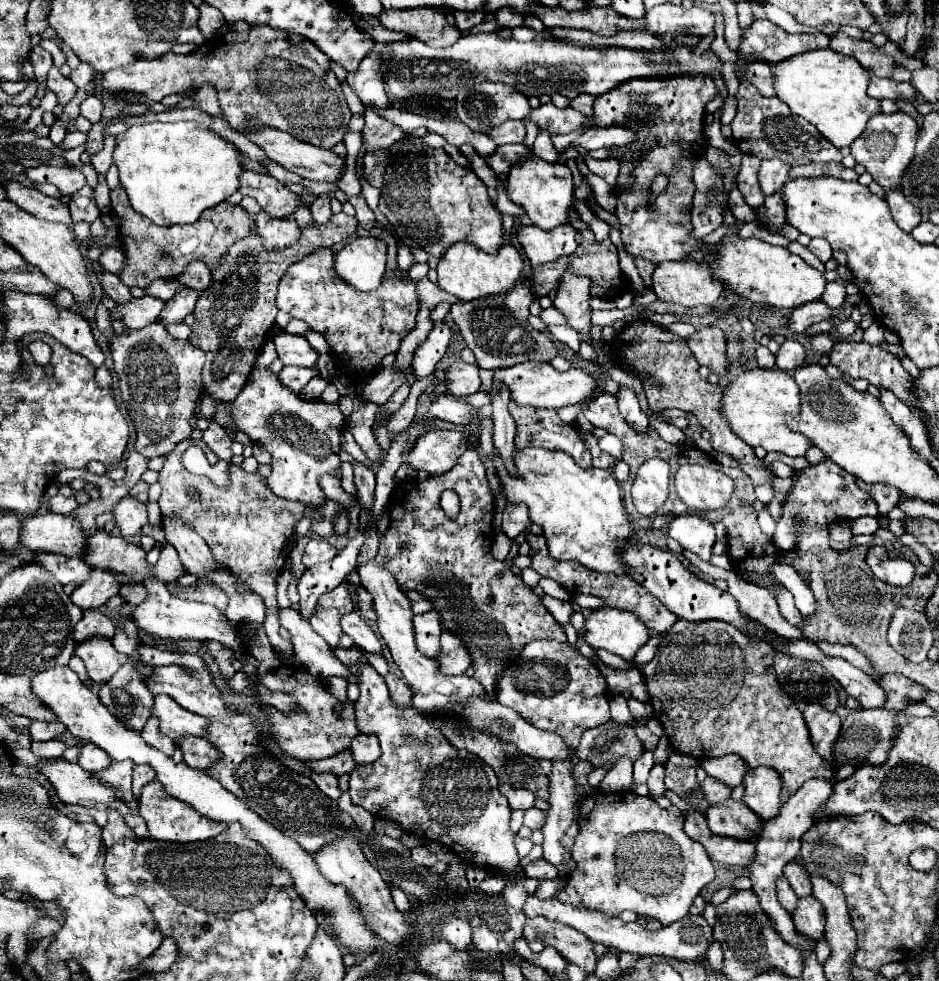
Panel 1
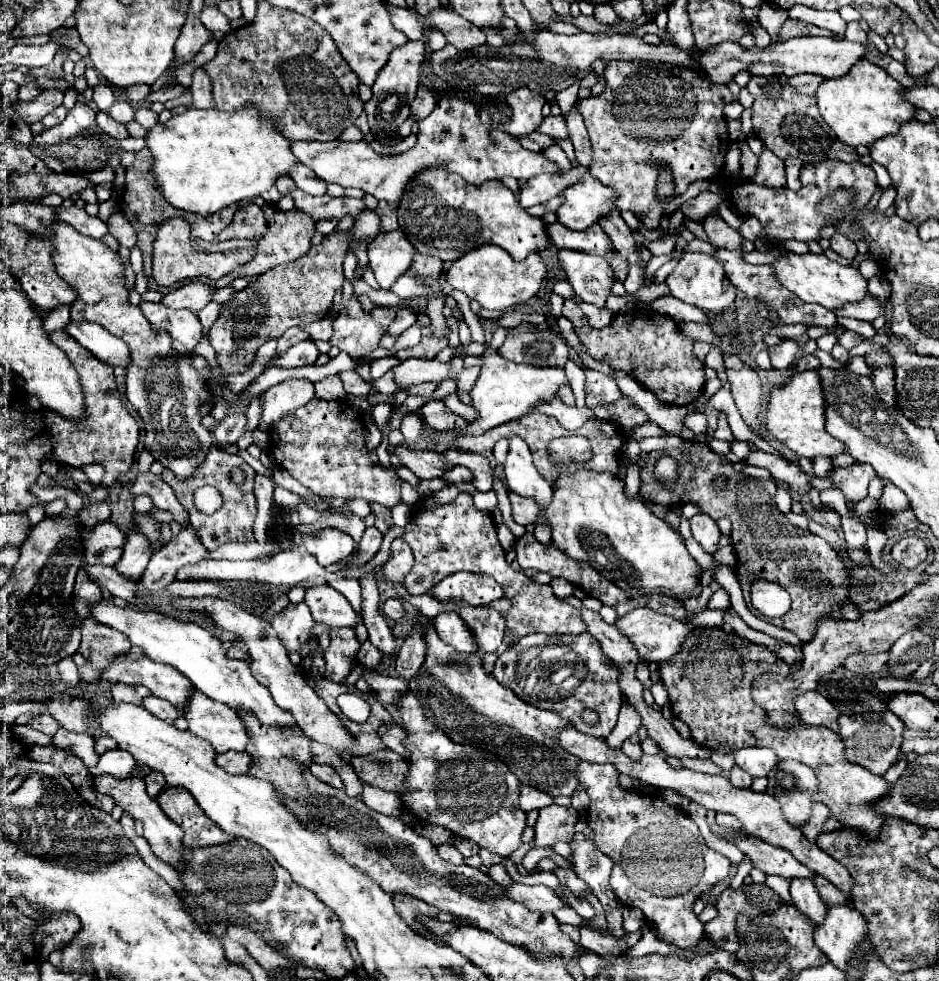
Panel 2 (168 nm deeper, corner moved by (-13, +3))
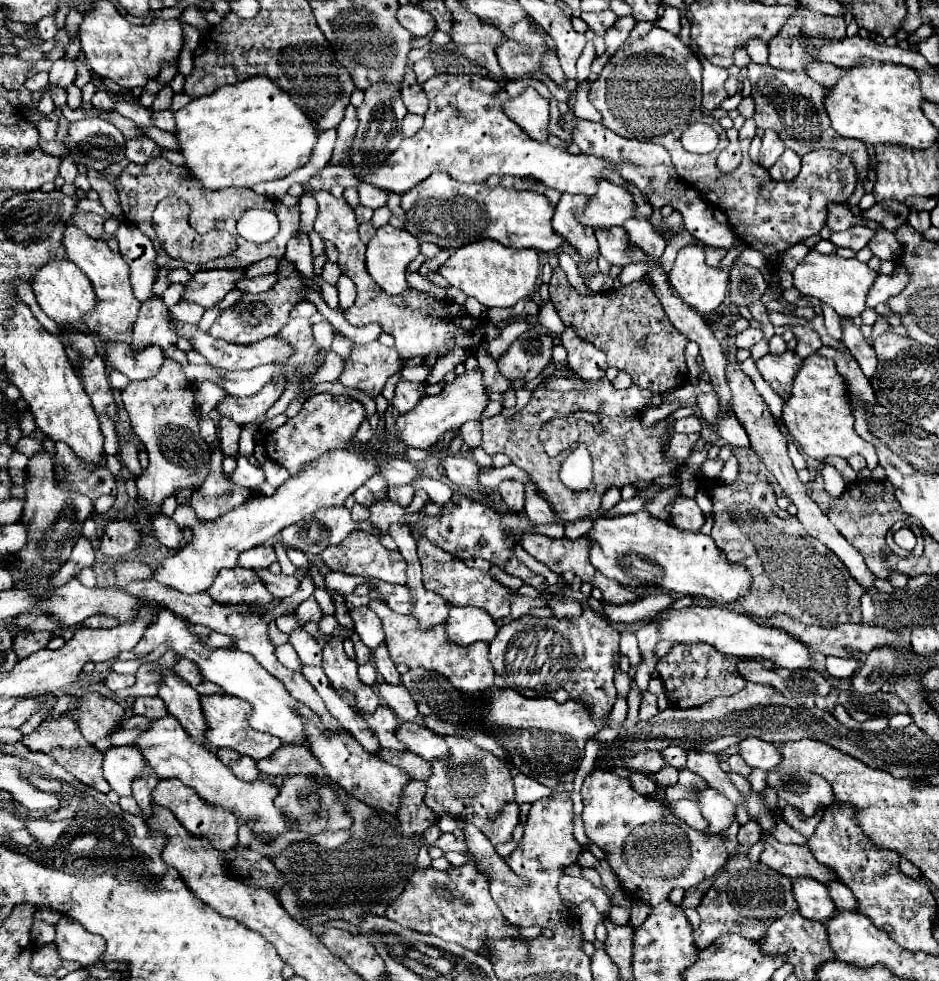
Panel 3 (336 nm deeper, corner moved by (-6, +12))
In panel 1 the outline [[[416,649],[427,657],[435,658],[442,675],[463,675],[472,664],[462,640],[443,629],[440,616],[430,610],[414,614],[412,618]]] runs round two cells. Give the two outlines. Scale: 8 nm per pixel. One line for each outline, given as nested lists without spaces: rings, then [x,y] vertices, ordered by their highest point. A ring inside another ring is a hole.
[[[430,610],[422,614],[414,614],[412,623],[416,649],[422,655],[435,658],[440,652],[440,636],[443,631],[440,616]]]
[[[443,629],[440,636],[440,652],[435,656],[435,661],[439,673],[449,676],[465,674],[472,664],[472,658],[462,640],[451,635],[447,629]]]

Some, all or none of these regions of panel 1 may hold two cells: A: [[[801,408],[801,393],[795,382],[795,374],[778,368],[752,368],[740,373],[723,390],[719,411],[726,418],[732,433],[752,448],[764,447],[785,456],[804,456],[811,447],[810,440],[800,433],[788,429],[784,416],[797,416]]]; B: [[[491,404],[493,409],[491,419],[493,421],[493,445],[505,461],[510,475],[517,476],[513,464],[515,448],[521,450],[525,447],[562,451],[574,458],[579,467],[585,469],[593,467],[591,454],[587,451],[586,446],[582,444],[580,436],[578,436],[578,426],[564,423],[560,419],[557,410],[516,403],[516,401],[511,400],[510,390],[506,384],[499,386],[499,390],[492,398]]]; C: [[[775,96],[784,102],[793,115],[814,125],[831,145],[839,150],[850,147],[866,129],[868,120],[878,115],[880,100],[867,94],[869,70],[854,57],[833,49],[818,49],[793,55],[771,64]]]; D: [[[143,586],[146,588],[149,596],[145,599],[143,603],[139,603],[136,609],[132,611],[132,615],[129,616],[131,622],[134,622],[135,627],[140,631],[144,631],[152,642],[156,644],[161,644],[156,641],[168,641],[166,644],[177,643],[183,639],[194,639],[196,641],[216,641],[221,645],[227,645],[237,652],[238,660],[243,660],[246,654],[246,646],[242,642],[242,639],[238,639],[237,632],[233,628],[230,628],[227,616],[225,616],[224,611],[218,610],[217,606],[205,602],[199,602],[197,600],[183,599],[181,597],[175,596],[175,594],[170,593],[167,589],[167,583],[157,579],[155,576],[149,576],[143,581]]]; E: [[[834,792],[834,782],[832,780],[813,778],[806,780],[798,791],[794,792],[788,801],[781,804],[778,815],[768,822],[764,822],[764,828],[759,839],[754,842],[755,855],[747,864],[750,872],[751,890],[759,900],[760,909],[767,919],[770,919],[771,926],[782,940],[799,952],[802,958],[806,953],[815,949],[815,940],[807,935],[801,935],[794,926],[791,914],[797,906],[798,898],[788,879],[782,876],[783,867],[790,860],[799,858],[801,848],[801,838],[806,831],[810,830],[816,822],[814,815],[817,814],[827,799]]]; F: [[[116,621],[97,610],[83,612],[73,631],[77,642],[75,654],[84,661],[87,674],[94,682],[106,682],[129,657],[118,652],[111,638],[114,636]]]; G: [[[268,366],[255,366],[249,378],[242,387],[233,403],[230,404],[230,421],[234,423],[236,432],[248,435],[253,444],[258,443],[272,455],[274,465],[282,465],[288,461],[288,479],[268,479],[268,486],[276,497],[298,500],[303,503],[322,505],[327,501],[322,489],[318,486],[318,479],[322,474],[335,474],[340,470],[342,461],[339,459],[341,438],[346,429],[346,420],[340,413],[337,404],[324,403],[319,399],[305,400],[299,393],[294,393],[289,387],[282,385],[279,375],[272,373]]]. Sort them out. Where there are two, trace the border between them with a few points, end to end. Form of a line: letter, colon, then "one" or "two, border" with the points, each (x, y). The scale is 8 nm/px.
A: one
B: two, border (511, 400), (508, 404), (508, 410), (515, 424), (515, 447)
C: one
D: one
E: two, border (781, 876), (774, 882), (774, 894), (777, 901), (790, 914)
F: two, border (110, 638), (101, 634), (91, 634), (77, 642)
G: one

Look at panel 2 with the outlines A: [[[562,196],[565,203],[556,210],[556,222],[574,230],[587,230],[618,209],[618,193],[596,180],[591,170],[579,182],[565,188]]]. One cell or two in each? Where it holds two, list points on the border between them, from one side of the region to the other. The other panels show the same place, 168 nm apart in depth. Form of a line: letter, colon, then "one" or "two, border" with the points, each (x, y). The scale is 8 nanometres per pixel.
A: one

